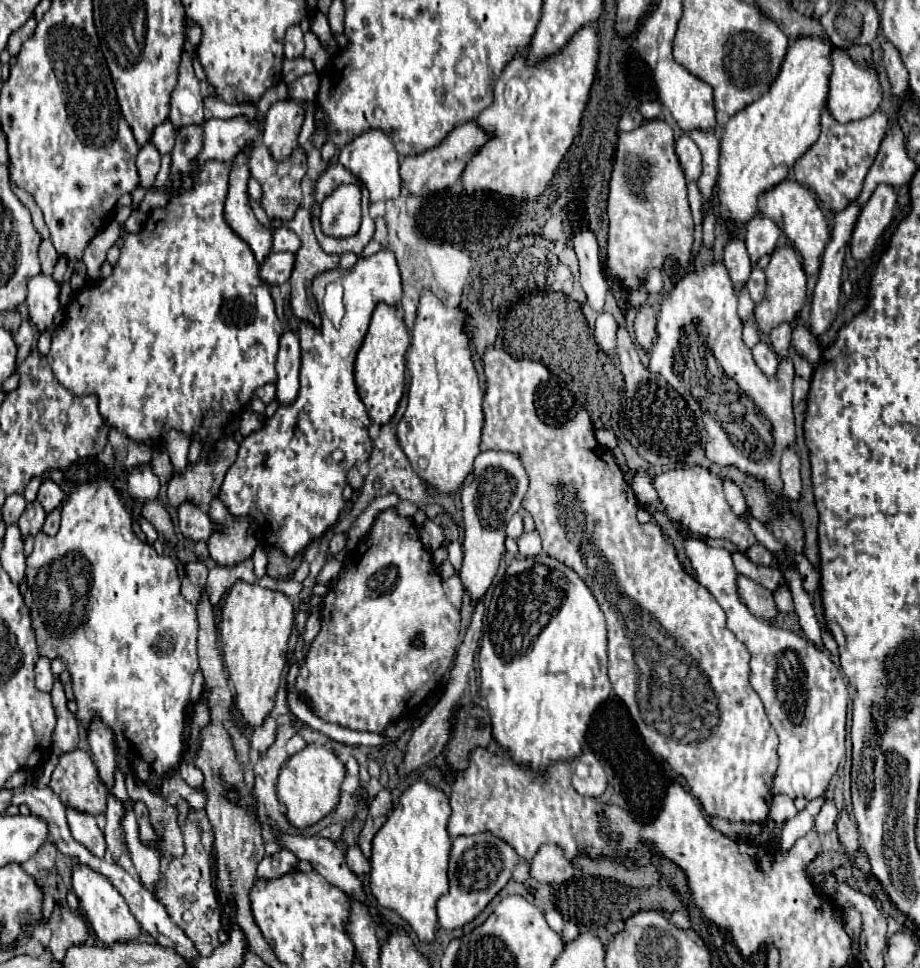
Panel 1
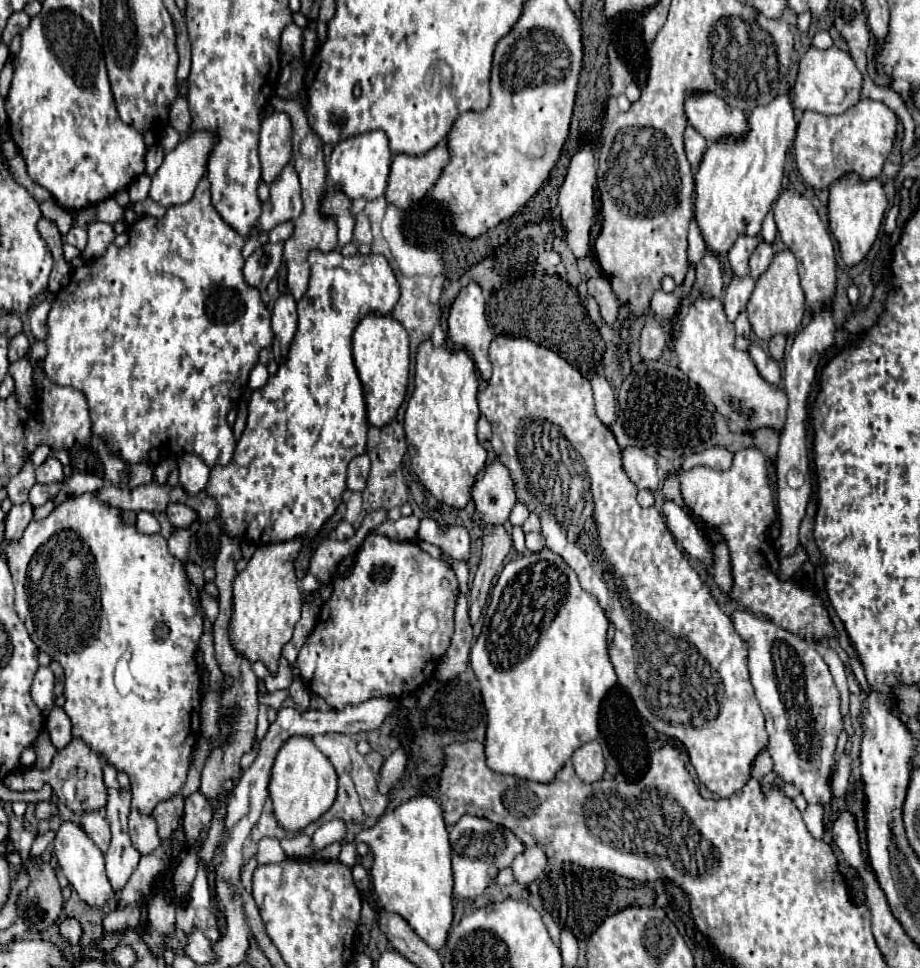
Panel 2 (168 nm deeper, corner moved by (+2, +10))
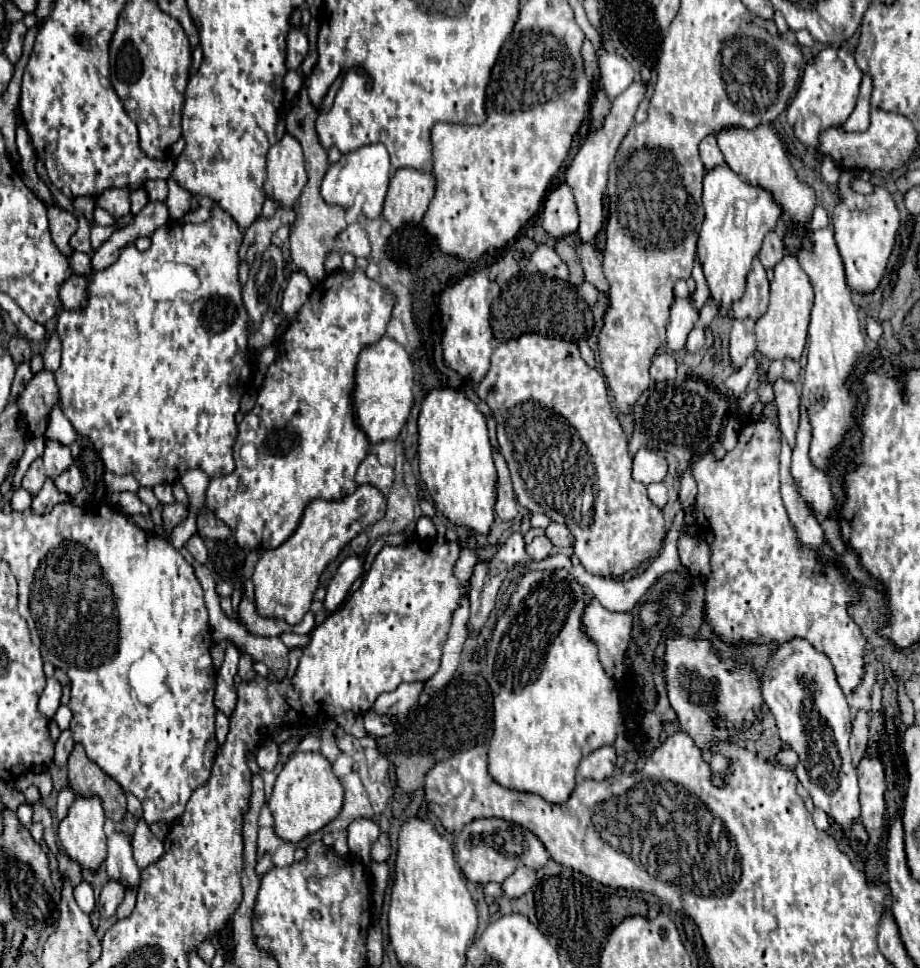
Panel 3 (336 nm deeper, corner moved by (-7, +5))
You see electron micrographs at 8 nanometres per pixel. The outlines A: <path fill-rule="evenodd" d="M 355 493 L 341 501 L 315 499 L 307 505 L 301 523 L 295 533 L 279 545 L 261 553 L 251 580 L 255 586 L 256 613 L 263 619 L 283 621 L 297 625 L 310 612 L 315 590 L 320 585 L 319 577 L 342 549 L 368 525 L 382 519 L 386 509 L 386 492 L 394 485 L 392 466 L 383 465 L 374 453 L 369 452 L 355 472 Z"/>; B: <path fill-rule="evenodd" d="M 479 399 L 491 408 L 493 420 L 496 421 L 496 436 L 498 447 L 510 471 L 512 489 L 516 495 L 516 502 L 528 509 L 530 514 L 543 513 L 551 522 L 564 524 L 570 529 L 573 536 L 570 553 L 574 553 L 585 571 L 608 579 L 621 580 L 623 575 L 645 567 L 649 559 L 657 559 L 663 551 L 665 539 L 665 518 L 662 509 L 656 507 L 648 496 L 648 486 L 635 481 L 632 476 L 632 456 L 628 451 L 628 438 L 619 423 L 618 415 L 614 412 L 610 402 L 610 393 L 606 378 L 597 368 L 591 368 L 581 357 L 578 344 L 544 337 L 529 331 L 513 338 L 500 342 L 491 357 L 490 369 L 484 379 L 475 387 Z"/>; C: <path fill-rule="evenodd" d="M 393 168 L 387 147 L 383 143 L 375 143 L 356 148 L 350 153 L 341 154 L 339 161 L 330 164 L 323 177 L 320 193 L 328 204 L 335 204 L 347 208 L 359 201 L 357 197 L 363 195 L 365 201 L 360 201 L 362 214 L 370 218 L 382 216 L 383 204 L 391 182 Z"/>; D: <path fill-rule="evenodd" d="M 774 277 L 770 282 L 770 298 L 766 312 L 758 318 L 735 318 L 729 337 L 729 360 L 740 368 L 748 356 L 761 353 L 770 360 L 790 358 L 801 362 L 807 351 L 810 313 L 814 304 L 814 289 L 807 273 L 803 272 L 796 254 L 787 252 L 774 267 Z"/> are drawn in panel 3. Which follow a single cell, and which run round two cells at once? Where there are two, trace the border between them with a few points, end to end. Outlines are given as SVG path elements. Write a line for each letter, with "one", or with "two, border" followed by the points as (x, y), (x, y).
A: two, border (355, 486), (370, 484), (376, 486), (384, 493)
B: one
C: one
D: two, border (756, 320), (753, 330), (756, 351)

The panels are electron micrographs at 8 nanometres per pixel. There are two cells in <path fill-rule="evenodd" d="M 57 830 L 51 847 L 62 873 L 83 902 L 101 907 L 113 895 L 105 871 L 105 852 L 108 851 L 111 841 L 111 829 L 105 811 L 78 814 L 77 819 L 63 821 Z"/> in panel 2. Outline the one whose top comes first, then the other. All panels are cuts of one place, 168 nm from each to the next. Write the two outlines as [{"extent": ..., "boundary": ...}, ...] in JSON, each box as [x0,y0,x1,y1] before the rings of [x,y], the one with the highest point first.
[{"extent":[77,811,111,852],"boundary":[[[105,811],[81,813],[78,814],[77,819],[101,852],[108,851],[111,841],[111,829],[106,820]]]},{"extent":[52,819,113,906],"boundary":[[[78,819],[62,822],[57,829],[53,840],[52,852],[58,859],[62,873],[69,880],[73,891],[78,893],[80,899],[90,906],[104,905],[113,895],[110,881],[107,880],[105,871],[105,853],[92,841],[89,833],[82,828]]]}]

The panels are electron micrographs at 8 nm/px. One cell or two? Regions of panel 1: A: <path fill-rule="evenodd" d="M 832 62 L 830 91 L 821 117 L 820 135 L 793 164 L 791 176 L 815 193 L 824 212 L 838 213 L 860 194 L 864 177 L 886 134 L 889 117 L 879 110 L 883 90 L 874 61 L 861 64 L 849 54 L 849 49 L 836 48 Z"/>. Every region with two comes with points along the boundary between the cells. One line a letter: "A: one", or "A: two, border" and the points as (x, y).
A: two, border (826, 109), (841, 123), (861, 119), (878, 109)

